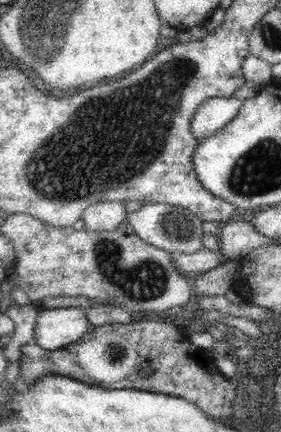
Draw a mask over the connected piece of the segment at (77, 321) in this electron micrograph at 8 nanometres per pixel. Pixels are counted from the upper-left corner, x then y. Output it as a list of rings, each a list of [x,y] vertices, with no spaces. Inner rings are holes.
[[[74,307],[39,310],[33,341],[42,349],[56,351],[78,341],[90,328],[86,310]]]

